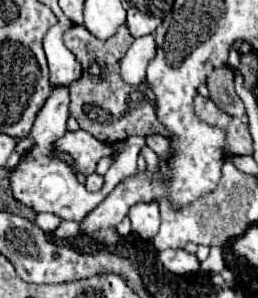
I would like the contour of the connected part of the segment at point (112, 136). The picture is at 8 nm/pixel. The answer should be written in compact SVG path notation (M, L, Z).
M125 24L117 30L115 36L107 40L95 38L85 26L71 26L63 32L63 42L67 44L67 48L71 48L71 52L75 52L75 56L79 56L83 64L83 76L79 84L71 84L69 88L69 112L79 122L81 130L107 144L125 140L135 134L171 136L169 130L157 120L157 98L149 84L141 82L137 86L129 86L121 78L121 60L133 42L133 36Z

